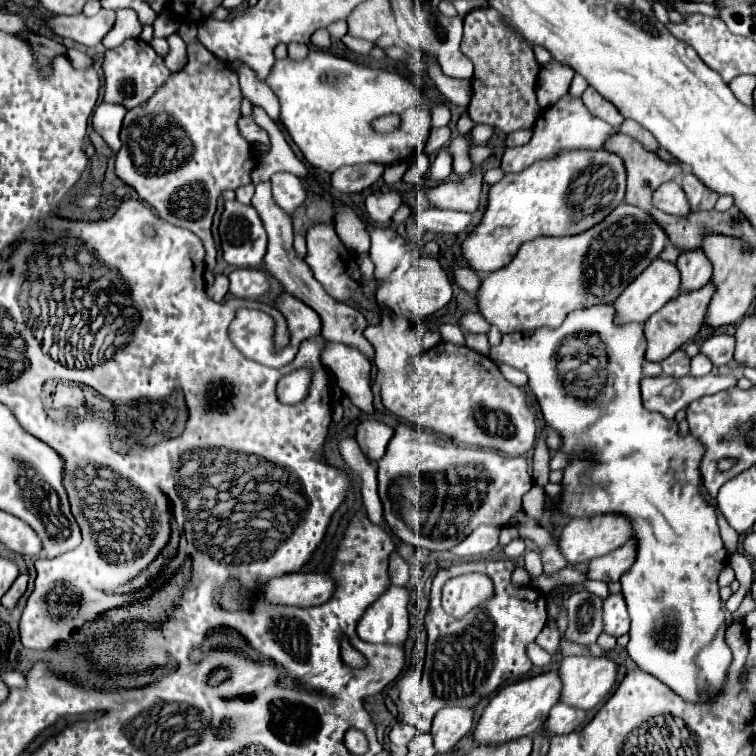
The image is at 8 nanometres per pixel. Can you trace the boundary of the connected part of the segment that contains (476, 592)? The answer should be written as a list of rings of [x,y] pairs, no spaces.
[[[464,574],[448,580],[440,590],[440,606],[448,616],[464,618],[470,610],[488,602],[494,594],[494,584],[486,574]]]

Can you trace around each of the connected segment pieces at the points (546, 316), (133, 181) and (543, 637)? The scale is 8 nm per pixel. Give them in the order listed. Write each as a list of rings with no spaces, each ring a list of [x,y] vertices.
[[[622,202],[616,206],[602,222],[588,228],[576,236],[540,236],[532,242],[520,246],[518,254],[504,268],[488,274],[482,280],[478,292],[478,308],[480,314],[494,326],[500,328],[502,334],[534,330],[540,326],[556,328],[564,322],[568,312],[576,308],[596,306],[596,304],[612,304],[624,288],[638,276],[642,270],[660,256],[664,246],[668,244],[668,234],[654,220],[650,212],[644,212],[638,206]]]
[[[200,42],[196,44],[190,44],[188,46],[188,64],[174,72],[166,84],[160,88],[160,92],[156,92],[156,96],[152,96],[146,104],[140,104],[132,110],[128,110],[126,114],[126,120],[124,120],[124,128],[122,128],[122,148],[118,152],[118,158],[116,158],[116,174],[122,182],[126,182],[128,186],[132,186],[138,196],[148,202],[162,220],[174,224],[174,226],[184,226],[188,230],[192,230],[196,236],[202,238],[204,242],[204,248],[206,248],[206,270],[214,270],[216,266],[216,244],[214,244],[214,238],[212,238],[212,218],[214,218],[214,212],[216,212],[216,198],[224,192],[224,190],[236,190],[240,186],[246,186],[250,184],[250,170],[256,166],[254,158],[252,158],[252,148],[248,142],[244,142],[244,138],[240,136],[238,132],[238,118],[240,118],[240,104],[242,104],[242,92],[238,88],[238,76],[234,70],[230,70],[230,66],[222,60],[216,60],[216,56],[212,56],[212,52],[208,52]]]
[[[548,620],[544,630],[538,634],[536,642],[548,650],[550,654],[556,654],[558,652],[558,644],[560,644],[560,636],[558,636],[558,628],[556,628],[556,622],[554,620]]]

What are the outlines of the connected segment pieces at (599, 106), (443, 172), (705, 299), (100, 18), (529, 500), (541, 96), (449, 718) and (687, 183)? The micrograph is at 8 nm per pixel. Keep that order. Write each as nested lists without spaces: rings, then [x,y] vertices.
[[[588,86],[588,88],[584,90],[582,100],[584,100],[584,106],[590,110],[592,116],[596,116],[596,118],[612,124],[616,130],[620,128],[624,116],[618,112],[618,108],[616,108],[614,104],[610,104],[606,98],[602,98],[592,86]]]
[[[440,150],[440,154],[436,156],[436,160],[432,162],[432,180],[436,182],[442,182],[448,174],[452,172],[452,162],[450,162],[450,156],[446,150]]]
[[[708,282],[698,290],[680,292],[676,298],[672,298],[668,304],[664,304],[664,308],[660,308],[660,312],[652,314],[648,318],[648,322],[644,324],[644,336],[648,340],[646,360],[660,362],[660,360],[664,360],[664,356],[670,356],[674,350],[678,350],[682,344],[686,344],[690,338],[694,338],[706,322],[706,310],[708,310],[708,304],[714,294],[716,294],[716,284]]]
[[[100,10],[92,18],[76,14],[76,16],[54,16],[48,20],[48,26],[58,36],[70,38],[84,46],[98,46],[102,38],[110,32],[112,24],[114,24],[112,10]]]
[[[534,484],[534,486],[530,488],[530,492],[524,496],[522,506],[524,506],[526,516],[530,516],[532,520],[540,522],[542,516],[546,514],[546,492],[544,492],[544,486]]]
[[[556,60],[542,66],[538,74],[538,88],[536,88],[540,108],[544,110],[556,100],[560,100],[568,92],[572,78],[574,78],[572,68],[564,68],[562,64],[556,64]]]
[[[442,708],[432,722],[432,738],[438,754],[446,754],[454,744],[466,736],[472,728],[472,710],[470,708]]]
[[[688,172],[682,178],[682,188],[686,192],[686,198],[688,198],[688,204],[690,204],[692,212],[696,212],[696,210],[712,210],[716,200],[718,200],[718,194],[714,190],[706,188],[700,180],[696,180],[696,176],[692,172]]]

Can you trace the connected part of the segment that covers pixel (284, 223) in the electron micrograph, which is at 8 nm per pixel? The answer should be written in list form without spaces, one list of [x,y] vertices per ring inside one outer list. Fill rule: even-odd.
[[[262,182],[262,184],[256,186],[256,194],[252,198],[252,206],[258,210],[258,214],[260,214],[262,222],[264,222],[264,228],[268,232],[268,252],[264,256],[264,264],[266,264],[266,270],[270,272],[270,276],[276,278],[284,286],[284,290],[288,294],[296,296],[300,302],[312,306],[312,310],[318,312],[318,316],[322,318],[322,326],[324,326],[322,328],[322,336],[324,338],[334,340],[334,342],[344,342],[344,344],[354,346],[354,348],[360,348],[360,352],[364,352],[366,356],[374,358],[372,344],[362,336],[362,330],[368,326],[364,314],[360,310],[356,310],[356,308],[350,308],[344,302],[334,300],[322,288],[322,284],[314,278],[310,266],[296,258],[296,252],[294,252],[294,246],[292,246],[292,240],[294,240],[292,218],[286,212],[282,212],[282,208],[274,202],[272,192],[270,192],[270,182]]]

